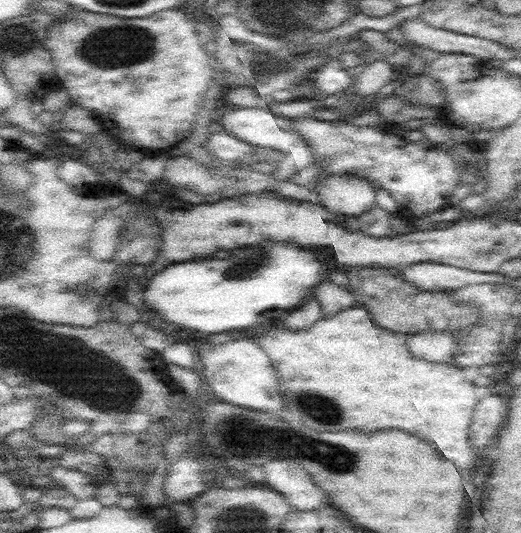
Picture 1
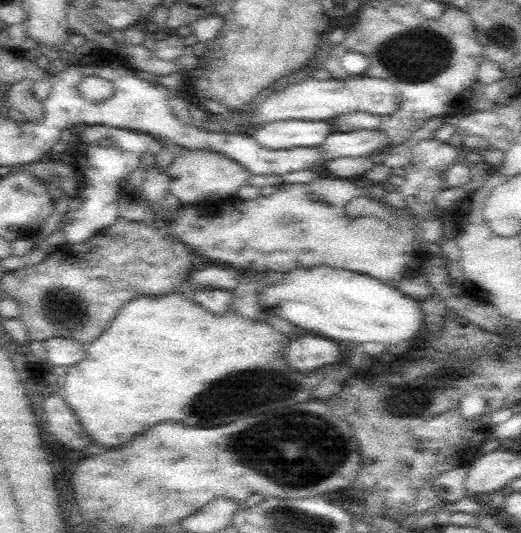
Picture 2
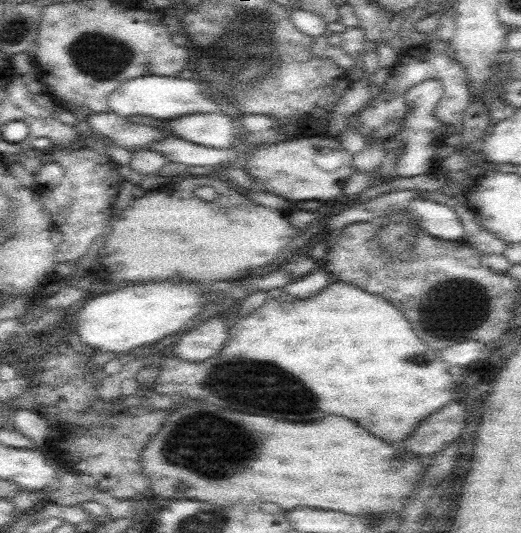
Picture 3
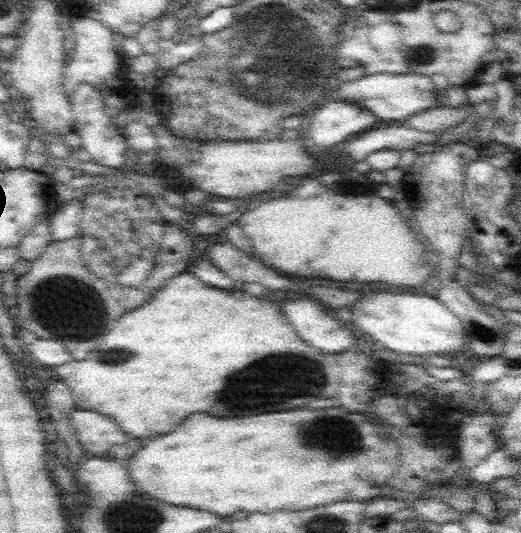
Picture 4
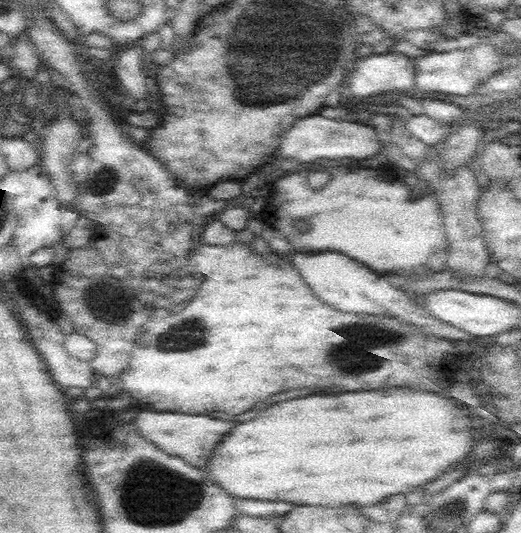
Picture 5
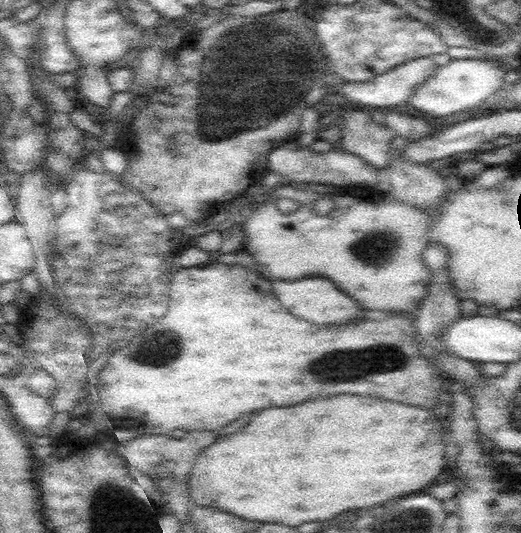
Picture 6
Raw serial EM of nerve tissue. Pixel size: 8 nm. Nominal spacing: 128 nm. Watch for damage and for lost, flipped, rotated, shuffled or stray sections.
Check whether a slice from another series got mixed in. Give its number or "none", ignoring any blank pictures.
none

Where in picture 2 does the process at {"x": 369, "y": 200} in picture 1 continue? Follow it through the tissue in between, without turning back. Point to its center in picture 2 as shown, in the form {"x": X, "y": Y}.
{"x": 217, "y": 177}

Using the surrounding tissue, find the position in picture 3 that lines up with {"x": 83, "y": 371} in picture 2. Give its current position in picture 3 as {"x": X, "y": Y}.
{"x": 437, "y": 371}

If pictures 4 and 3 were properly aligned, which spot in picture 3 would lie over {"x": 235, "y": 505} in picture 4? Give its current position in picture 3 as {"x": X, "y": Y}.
{"x": 285, "y": 505}

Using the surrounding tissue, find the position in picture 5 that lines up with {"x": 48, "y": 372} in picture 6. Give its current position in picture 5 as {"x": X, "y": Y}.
{"x": 84, "y": 336}

